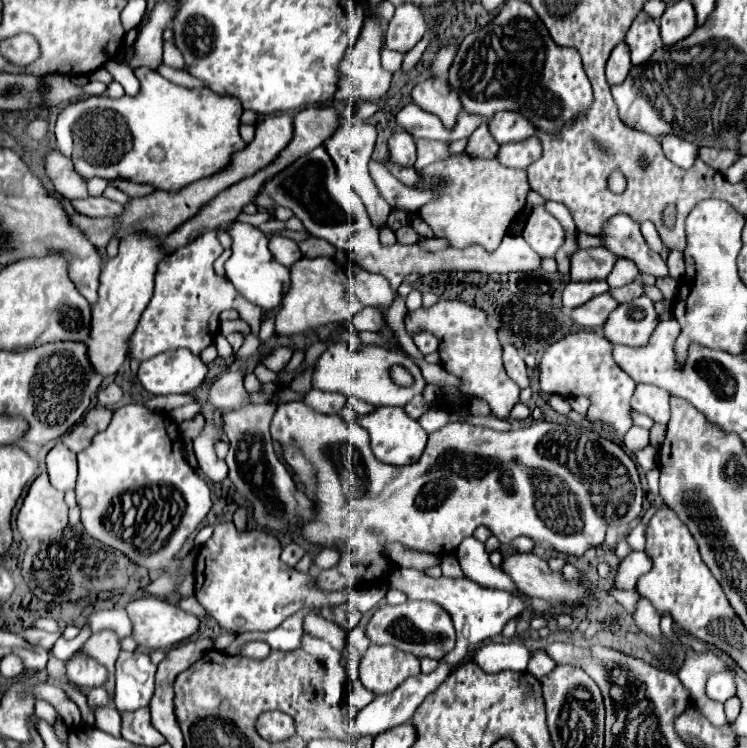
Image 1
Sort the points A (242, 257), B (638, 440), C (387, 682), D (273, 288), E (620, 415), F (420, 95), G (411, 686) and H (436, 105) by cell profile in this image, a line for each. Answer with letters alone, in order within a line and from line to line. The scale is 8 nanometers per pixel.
A D
B
C
E
F H
G

